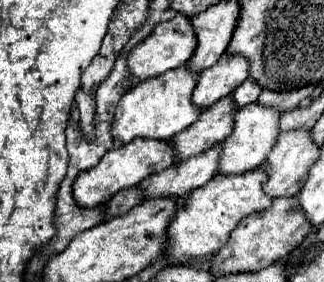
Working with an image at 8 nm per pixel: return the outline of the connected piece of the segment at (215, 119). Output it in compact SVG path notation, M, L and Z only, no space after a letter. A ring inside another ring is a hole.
M230 95L204 109L196 123L172 137L178 159L194 157L226 139L234 129L234 113L234 99Z

